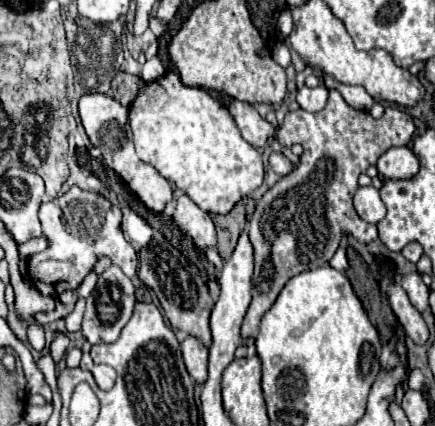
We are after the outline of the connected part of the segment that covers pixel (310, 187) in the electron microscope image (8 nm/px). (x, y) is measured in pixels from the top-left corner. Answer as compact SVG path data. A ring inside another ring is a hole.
M330 90L328 104L320 112L314 112L314 114L306 112L306 110L288 112L280 126L272 126L270 122L260 118L257 110L254 110L254 106L248 104L248 102L230 100L226 104L226 108L230 110L242 138L248 144L252 144L254 148L266 146L266 140L270 140L270 136L278 138L280 146L284 146L284 148L290 148L292 144L302 144L304 146L304 152L300 156L300 164L296 166L296 170L288 178L284 178L286 188L270 188L258 200L254 216L248 224L248 236L250 236L252 246L254 246L254 276L252 276L252 304L250 304L250 308L246 312L246 318L244 318L244 324L242 324L242 338L246 340L246 338L252 338L252 336L258 334L258 326L260 326L262 316L276 302L280 290L284 288L284 284L292 276L296 276L304 270L320 268L326 262L330 262L330 258L338 250L342 232L352 234L360 242L370 242L378 236L376 226L364 222L354 210L352 198L358 190L358 176L362 172L366 172L371 165L376 165L378 158L388 148L408 146L408 140L412 140L416 126L414 126L412 116L408 116L406 112L402 112L398 108L386 108L384 116L380 120L374 120L368 112L350 108L338 90Z

